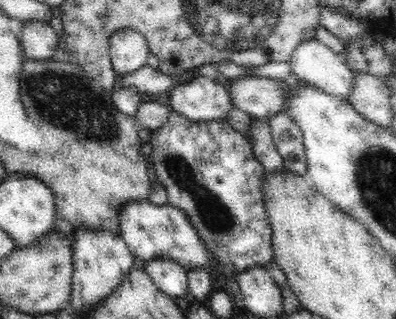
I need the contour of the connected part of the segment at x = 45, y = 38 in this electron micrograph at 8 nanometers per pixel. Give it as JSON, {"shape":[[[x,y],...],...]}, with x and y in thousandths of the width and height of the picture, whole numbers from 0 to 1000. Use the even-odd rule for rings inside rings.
{"shape":[[[58,69],[61,85],[48,103],[53,147],[66,185],[91,191],[131,188],[149,116],[141,97],[116,69]]]}

